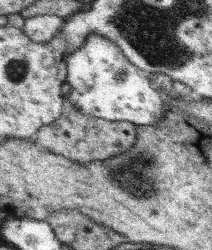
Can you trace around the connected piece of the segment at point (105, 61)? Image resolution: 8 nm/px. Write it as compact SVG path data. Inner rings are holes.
M90 36L78 52L68 58L68 84L72 86L70 100L90 116L102 120L124 120L130 124L158 126L164 120L164 102L158 90L154 90L150 78L136 70L124 56L116 42L104 36Z

